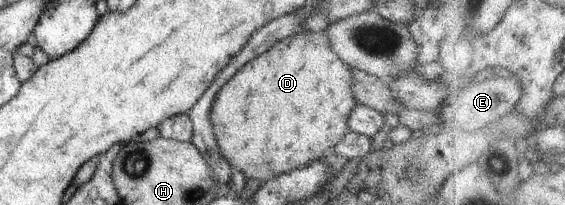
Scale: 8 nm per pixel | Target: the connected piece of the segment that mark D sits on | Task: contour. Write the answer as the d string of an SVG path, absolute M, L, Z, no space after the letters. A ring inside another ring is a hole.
M305 30L299 35L279 40L272 48L269 48L261 55L255 56L249 60L243 67L240 67L218 91L218 94L212 101L210 107L210 122L212 123L212 130L214 138L220 154L226 159L226 162L231 166L232 170L240 170L247 178L254 178L260 183L268 182L275 176L290 172L292 169L299 169L305 167L311 162L320 161L329 151L332 151L335 144L349 131L347 120L348 115L353 111L353 108L358 104L357 100L351 91L351 72L354 71L346 63L344 63L335 52L330 48L327 32L322 31L315 33Z

